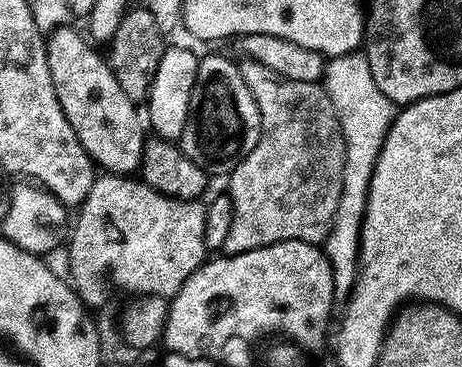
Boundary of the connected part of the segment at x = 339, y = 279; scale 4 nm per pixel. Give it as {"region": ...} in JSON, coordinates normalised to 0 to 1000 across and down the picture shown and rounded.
{"region":[[[768,139],[745,153],[712,158],[699,199],[699,240],[719,275],[736,324],[747,384],[745,477],[738,488],[736,553],[721,616],[701,659],[701,687],[721,738],[723,798],[745,815],[766,782],[775,752],[777,640],[786,589],[792,583],[794,523],[801,518],[805,466],[827,409],[831,379],[857,316],[857,289],[844,275],[805,207],[805,188],[790,147]]]}

